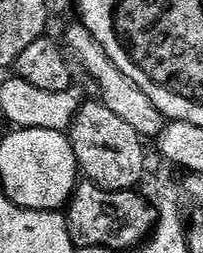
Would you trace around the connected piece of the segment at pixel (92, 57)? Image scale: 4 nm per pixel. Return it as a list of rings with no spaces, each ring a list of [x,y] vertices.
[[[75,21],[68,29],[65,47],[77,67],[79,62],[80,69],[95,82],[95,87],[99,90],[98,98],[104,105],[113,109],[113,113],[117,113],[121,121],[126,121],[131,128],[137,129],[137,133],[142,135],[144,140],[158,140],[165,126],[163,114],[159,112],[157,105],[153,105],[153,101],[149,101],[149,97],[145,97],[145,93],[141,93],[141,89],[137,89],[137,85],[133,85],[133,81],[129,81],[129,77],[125,77],[125,73],[121,73],[121,69],[117,69],[117,65],[113,65],[113,61],[109,61],[105,49],[97,45],[97,39],[89,33],[89,29],[85,29],[82,21]]]

